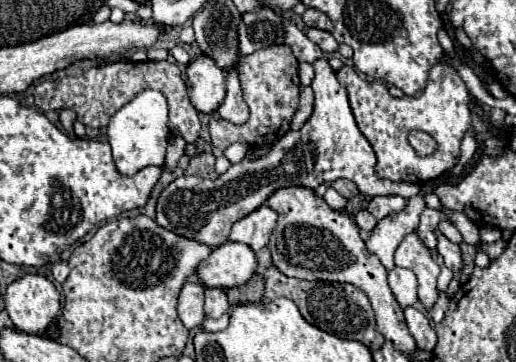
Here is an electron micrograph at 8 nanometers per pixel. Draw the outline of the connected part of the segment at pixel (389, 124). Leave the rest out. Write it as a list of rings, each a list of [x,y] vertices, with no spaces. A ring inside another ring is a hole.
[[[441,63],[431,69],[427,87],[423,89],[421,97],[395,99],[389,95],[387,85],[361,79],[359,73],[349,65],[337,71],[337,79],[341,85],[347,87],[355,121],[377,155],[375,173],[379,179],[409,181],[421,185],[425,181],[443,175],[455,165],[459,157],[461,139],[471,127],[471,109],[469,109],[469,91],[451,65]],[[413,129],[431,135],[437,141],[437,151],[427,157],[417,155],[417,151],[407,141],[407,135]]]

